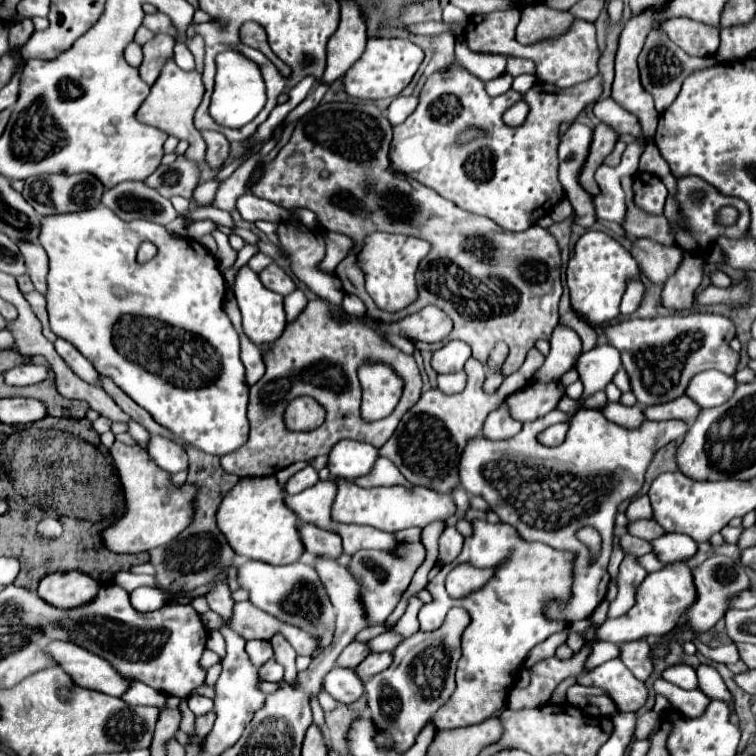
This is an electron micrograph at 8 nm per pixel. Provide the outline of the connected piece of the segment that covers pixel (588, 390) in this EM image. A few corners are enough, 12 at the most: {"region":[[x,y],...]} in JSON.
{"region":[[595,346],[577,360],[585,386],[599,392],[621,368],[619,350]]}

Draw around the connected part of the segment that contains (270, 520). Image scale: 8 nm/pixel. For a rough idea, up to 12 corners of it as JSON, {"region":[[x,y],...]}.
{"region":[[273,476],[239,480],[217,510],[237,556],[289,564],[297,516]]}

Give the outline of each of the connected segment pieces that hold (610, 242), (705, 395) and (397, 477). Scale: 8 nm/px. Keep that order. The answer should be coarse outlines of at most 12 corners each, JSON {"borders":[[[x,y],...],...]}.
{"borders":[[[587,230],[567,264],[571,306],[589,324],[619,316],[635,260]],[[717,370],[693,376],[685,388],[701,408],[725,404],[735,378]],[[379,458],[375,468],[355,480],[359,486],[411,486],[391,460]]]}

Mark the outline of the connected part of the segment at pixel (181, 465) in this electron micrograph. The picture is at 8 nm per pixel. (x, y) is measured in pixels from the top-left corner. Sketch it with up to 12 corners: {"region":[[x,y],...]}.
{"region":[[151,436],[147,450],[169,474],[189,468],[187,452],[163,436]]}

